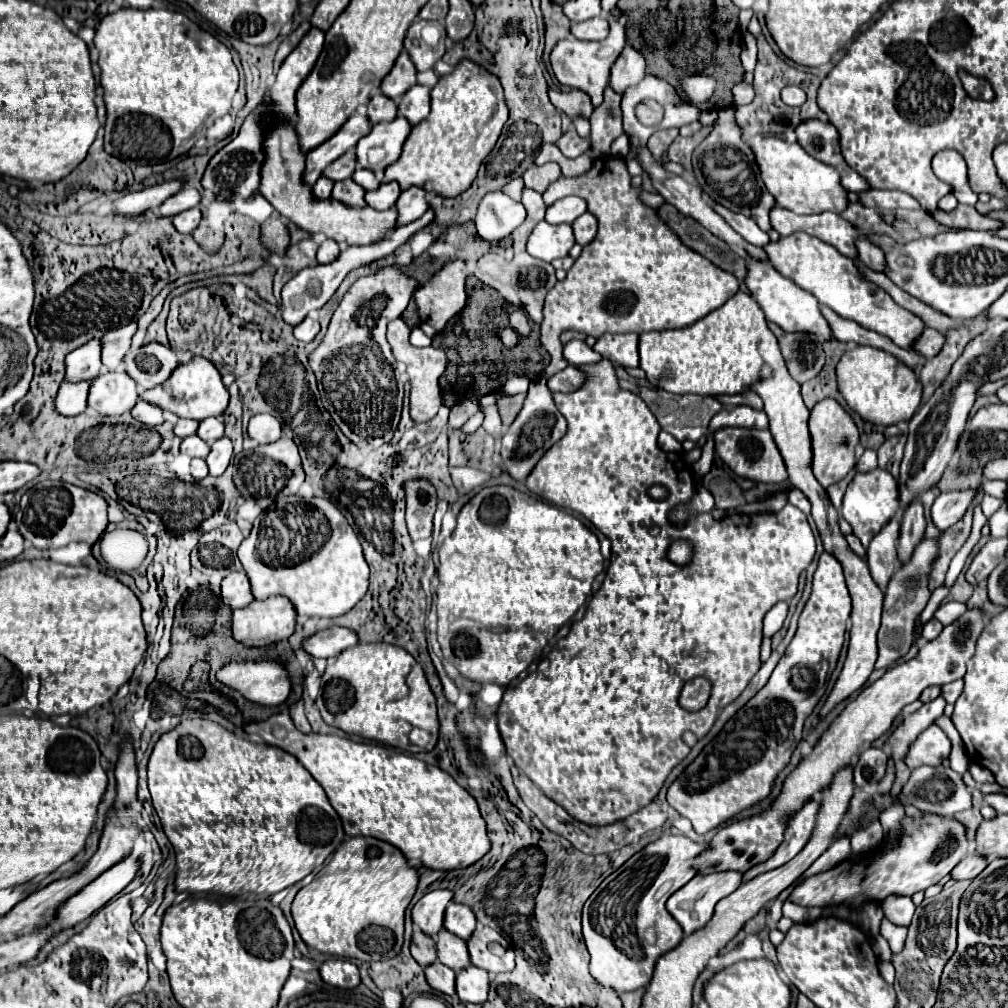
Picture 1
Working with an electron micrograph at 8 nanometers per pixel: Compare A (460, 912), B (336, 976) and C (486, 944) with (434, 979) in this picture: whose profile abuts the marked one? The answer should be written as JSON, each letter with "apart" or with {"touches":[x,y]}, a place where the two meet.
{"A":"apart","B":"apart","C":"apart"}

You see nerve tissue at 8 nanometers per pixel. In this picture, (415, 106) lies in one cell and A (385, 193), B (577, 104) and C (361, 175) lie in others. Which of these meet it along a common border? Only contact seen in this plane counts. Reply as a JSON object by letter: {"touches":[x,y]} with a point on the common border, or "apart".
{"A":"apart","B":"apart","C":"apart"}

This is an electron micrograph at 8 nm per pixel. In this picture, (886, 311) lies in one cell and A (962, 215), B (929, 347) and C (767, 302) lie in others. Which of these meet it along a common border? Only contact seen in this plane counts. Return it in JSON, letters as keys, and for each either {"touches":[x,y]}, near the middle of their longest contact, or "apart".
{"A":"apart","B":{"touches":[917,337]},"C":{"touches":[793,282]}}

